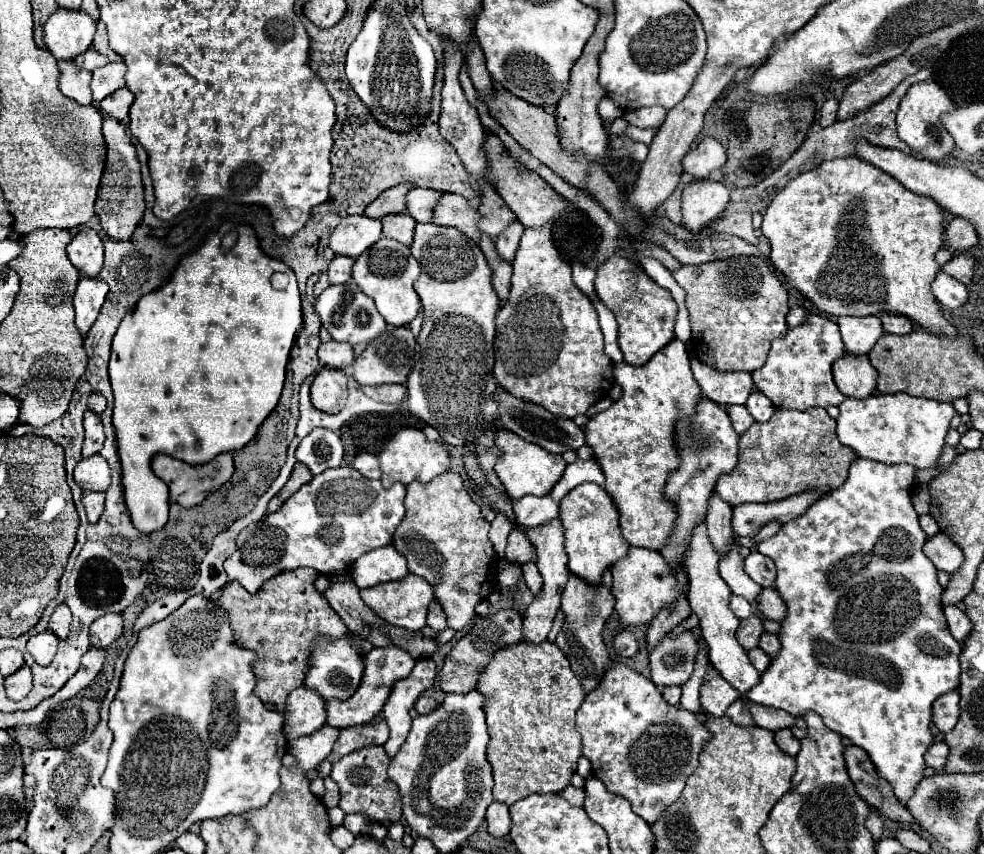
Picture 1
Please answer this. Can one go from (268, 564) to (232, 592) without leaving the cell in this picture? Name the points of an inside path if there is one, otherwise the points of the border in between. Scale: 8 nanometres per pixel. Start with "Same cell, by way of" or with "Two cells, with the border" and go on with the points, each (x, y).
Two cells, with the border (228, 582), (236, 581), (249, 593), (255, 594), (261, 589), (263, 583), (272, 579), (275, 575), (285, 571), (292, 571), (299, 567), (308, 567)

